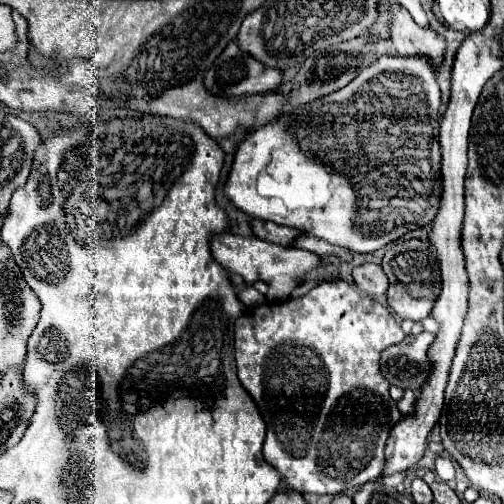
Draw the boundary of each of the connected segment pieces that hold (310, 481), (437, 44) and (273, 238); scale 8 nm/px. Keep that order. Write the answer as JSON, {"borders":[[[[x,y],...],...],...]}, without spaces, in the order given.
{"borders":[[[[330,281],[330,283],[320,283],[312,287],[306,295],[288,299],[282,305],[260,305],[244,313],[236,323],[234,323],[234,347],[236,347],[236,367],[238,367],[238,379],[242,387],[250,393],[254,403],[258,405],[258,411],[266,423],[266,441],[264,441],[264,459],[278,469],[278,473],[286,479],[286,483],[300,493],[316,493],[316,495],[340,495],[346,493],[350,487],[360,487],[368,481],[374,481],[382,473],[382,463],[384,463],[384,445],[388,439],[388,433],[392,425],[402,417],[402,413],[396,407],[396,401],[390,399],[388,393],[388,381],[378,375],[378,359],[380,351],[400,343],[406,337],[406,333],[400,329],[398,319],[378,301],[374,301],[368,295],[362,295],[354,287],[350,287],[346,281]]],[[[390,3],[388,31],[390,41],[398,55],[428,55],[432,65],[438,67],[446,49],[446,43],[430,27],[418,27],[410,13],[400,3]]],[[[252,219],[252,229],[254,229],[254,235],[256,237],[262,237],[270,243],[278,243],[278,245],[290,245],[292,239],[296,239],[300,233],[290,229],[290,227],[282,227],[282,225],[276,225],[272,221],[258,221],[258,219]]]]}

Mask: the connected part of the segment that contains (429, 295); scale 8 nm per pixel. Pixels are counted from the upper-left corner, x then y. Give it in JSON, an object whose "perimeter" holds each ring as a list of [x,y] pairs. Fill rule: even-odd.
{"perimeter":[[[404,235],[392,241],[382,259],[382,269],[390,279],[390,287],[386,291],[388,307],[400,317],[410,321],[422,321],[430,315],[434,301],[440,295],[440,271],[436,267],[434,251],[420,239],[412,235]]]}

